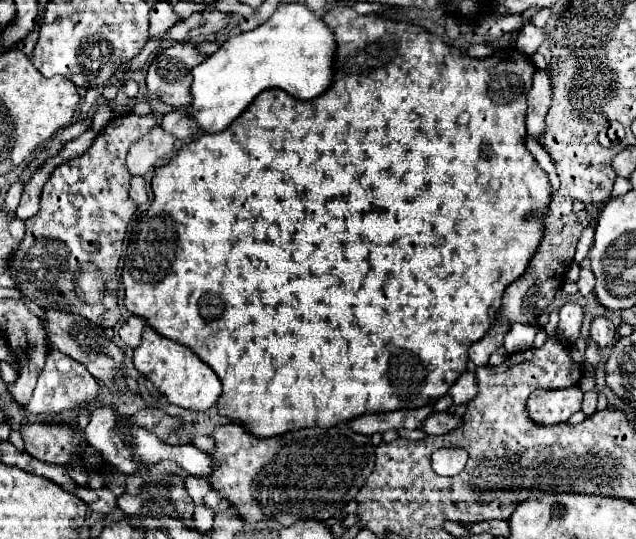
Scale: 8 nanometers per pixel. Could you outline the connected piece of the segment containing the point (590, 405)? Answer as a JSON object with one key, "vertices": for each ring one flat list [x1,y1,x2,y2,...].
{"vertices":[[585,392,581,410,583,410,587,416,591,416,591,414,597,410,597,392]]}

